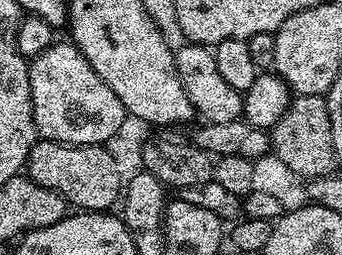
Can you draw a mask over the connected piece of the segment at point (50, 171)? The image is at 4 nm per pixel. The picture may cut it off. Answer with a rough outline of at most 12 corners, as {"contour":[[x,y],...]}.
{"contour":[[39,138],[24,172],[75,209],[119,203],[124,175],[100,144]]}

